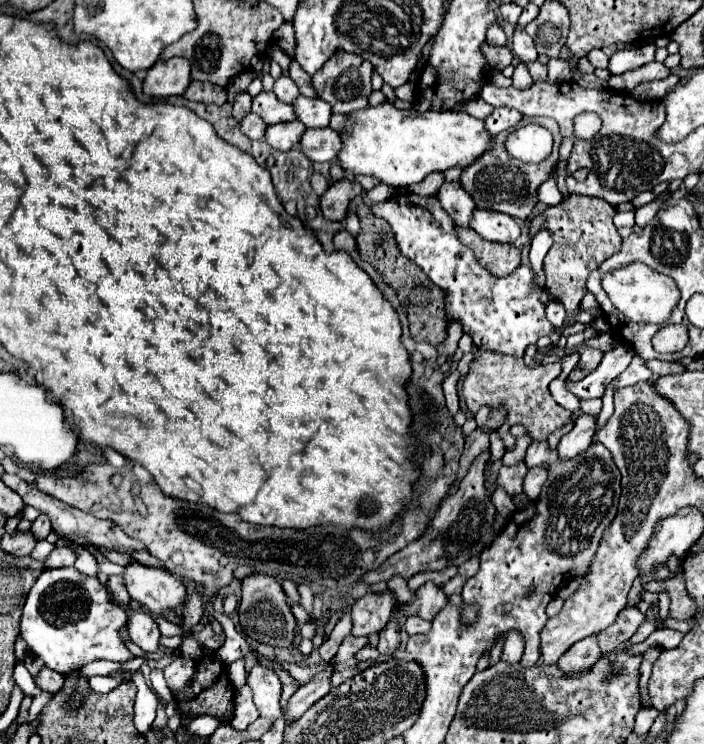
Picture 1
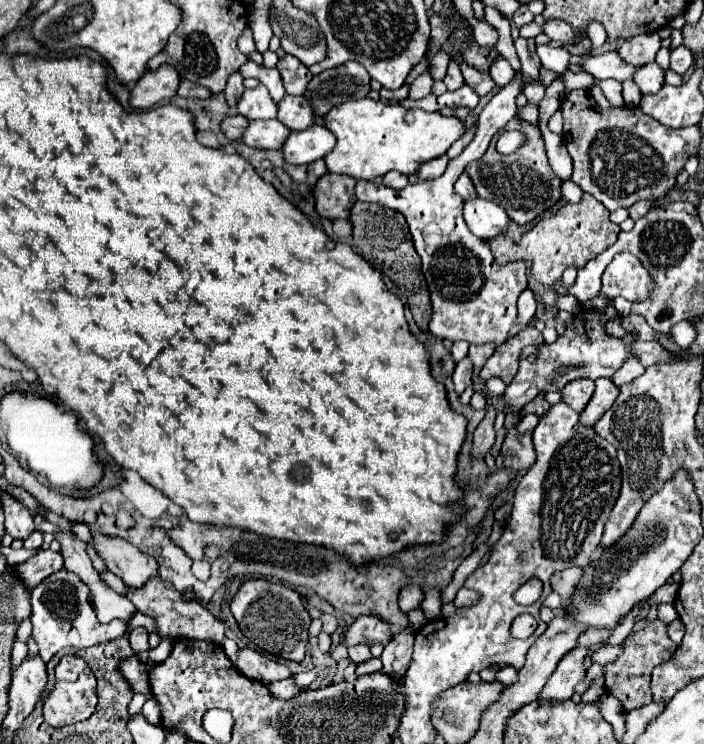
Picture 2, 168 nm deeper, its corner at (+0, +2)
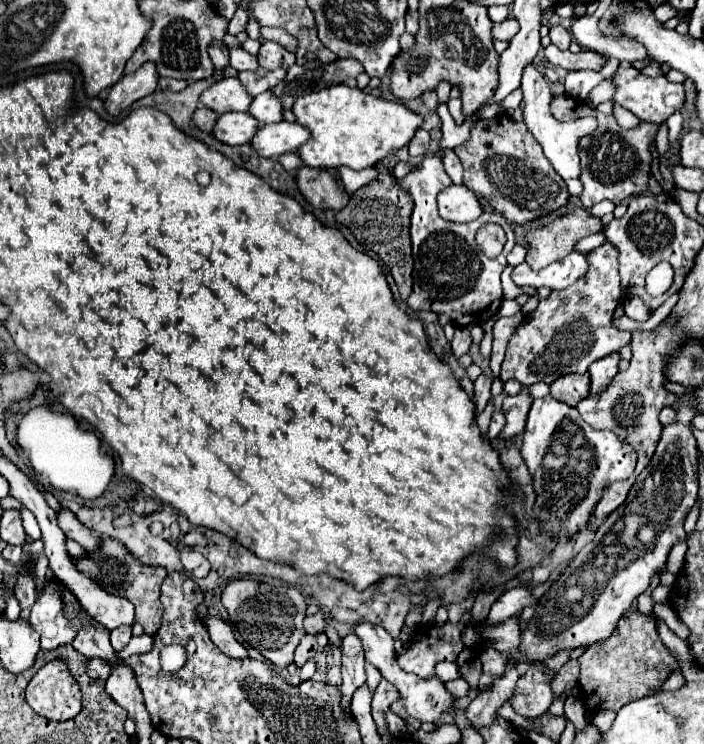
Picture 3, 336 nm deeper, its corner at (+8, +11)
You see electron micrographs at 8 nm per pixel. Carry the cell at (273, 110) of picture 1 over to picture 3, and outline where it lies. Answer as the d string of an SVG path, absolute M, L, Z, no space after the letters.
M222 79L202 93L200 103L216 113L228 113L248 111L252 99L254 97L244 89L244 85L238 79Z

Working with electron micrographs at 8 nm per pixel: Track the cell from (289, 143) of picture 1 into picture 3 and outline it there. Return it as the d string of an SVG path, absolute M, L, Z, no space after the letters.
M224 113L214 125L214 137L228 145L242 145L250 143L258 129L260 121L250 113Z

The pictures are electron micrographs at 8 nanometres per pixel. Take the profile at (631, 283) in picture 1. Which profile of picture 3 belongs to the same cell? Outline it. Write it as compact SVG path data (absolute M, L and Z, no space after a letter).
M604 243L590 253L590 269L584 277L580 277L580 281L576 281L576 285L562 291L552 291L552 295L542 299L538 309L524 319L508 343L500 379L518 379L522 385L534 385L538 381L550 385L562 375L586 373L594 361L620 353L622 347L632 341L632 333L610 327L614 309L620 303L618 249Z

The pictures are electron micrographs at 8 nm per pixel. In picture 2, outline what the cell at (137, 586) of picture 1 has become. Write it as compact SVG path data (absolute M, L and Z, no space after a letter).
M92 530L92 546L106 562L106 568L114 572L126 586L144 586L150 576L158 574L158 564L152 556L140 552L130 542L106 536L100 530Z

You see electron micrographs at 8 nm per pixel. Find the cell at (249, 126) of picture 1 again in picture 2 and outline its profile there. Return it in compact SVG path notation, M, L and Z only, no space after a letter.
M236 114L236 116L224 118L220 126L222 126L222 132L224 132L224 136L228 140L240 140L242 134L244 134L244 130L246 130L246 126L248 126L248 120L244 116Z

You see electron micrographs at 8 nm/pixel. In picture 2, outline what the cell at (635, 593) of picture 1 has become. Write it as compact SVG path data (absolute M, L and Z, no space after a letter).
M590 628L578 639L577 646L591 647L600 642L604 642L610 636L612 630L607 628Z

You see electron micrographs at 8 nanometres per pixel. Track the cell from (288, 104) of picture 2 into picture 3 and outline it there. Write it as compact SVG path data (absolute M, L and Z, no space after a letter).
M264 91L254 97L250 113L262 123L278 123L282 121L284 109L282 109L282 101L272 91Z

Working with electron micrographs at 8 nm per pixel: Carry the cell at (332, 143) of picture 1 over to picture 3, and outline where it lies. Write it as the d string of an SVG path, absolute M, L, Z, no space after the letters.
M280 121L276 125L262 125L260 133L252 139L252 147L260 157L280 157L284 153L298 151L300 145L304 145L312 133L298 123Z

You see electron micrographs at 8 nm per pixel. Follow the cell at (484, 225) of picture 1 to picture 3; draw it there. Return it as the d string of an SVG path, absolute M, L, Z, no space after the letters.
M450 185L444 189L438 195L438 209L444 219L454 223L470 223L484 213L478 195L466 185Z

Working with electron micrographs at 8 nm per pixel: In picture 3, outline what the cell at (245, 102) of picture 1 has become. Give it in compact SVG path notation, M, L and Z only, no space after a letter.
M222 43L222 45L212 45L212 49L208 49L208 53L212 53L212 61L214 61L214 67L216 67L216 81L220 81L224 75L222 75L222 69L226 65L230 65L230 55L228 55L228 47Z

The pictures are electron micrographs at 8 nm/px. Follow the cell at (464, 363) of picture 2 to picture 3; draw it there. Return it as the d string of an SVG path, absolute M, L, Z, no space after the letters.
M456 329L456 335L452 339L452 353L456 355L456 359L466 355L470 345L472 345L472 337L470 337L468 329Z

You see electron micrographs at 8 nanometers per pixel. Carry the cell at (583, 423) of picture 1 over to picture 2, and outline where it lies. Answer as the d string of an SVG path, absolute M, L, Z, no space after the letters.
M598 378L594 396L590 398L586 410L580 414L580 422L584 426L594 426L596 418L600 418L606 410L612 408L614 398L620 394L620 388L610 378Z

